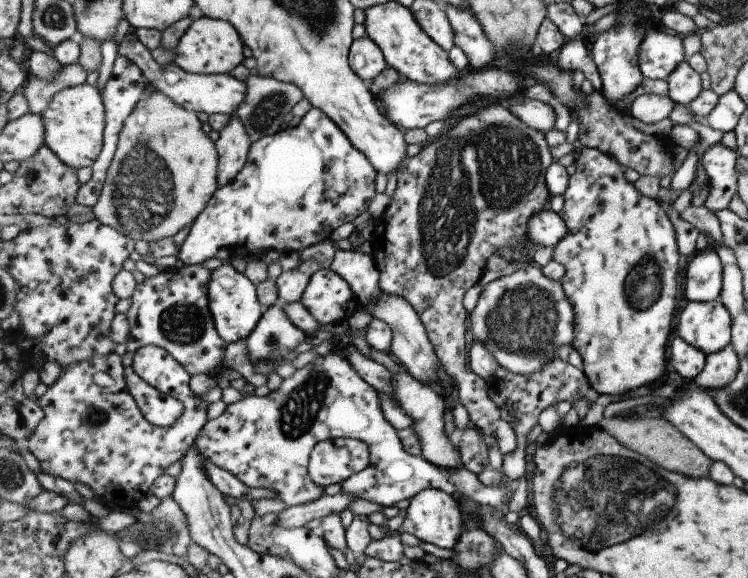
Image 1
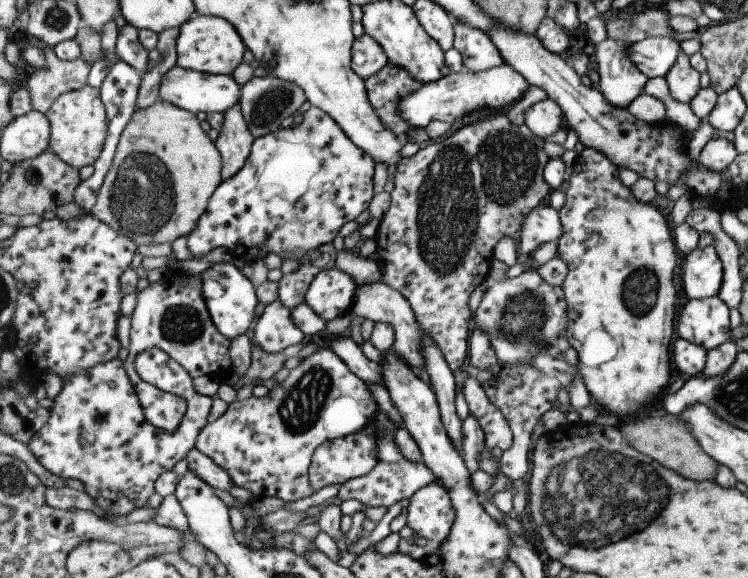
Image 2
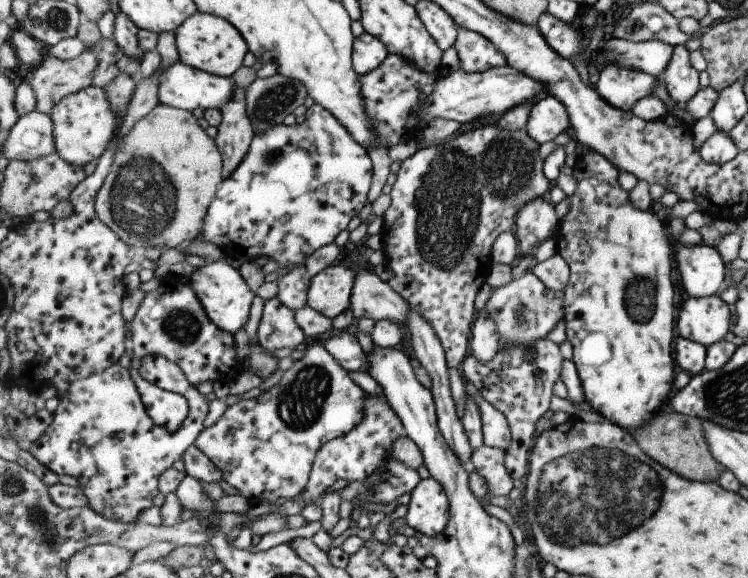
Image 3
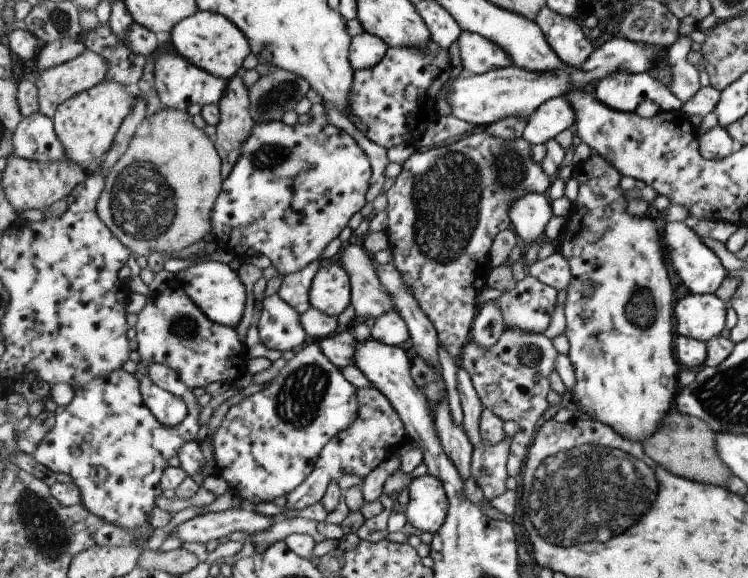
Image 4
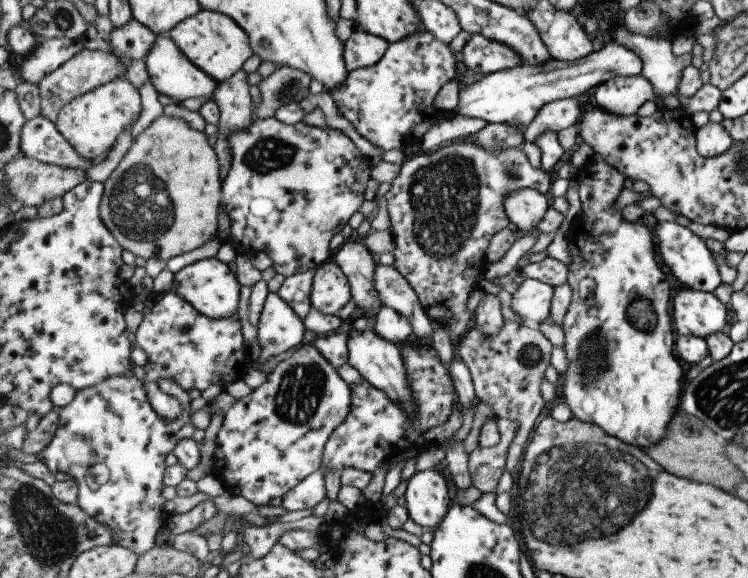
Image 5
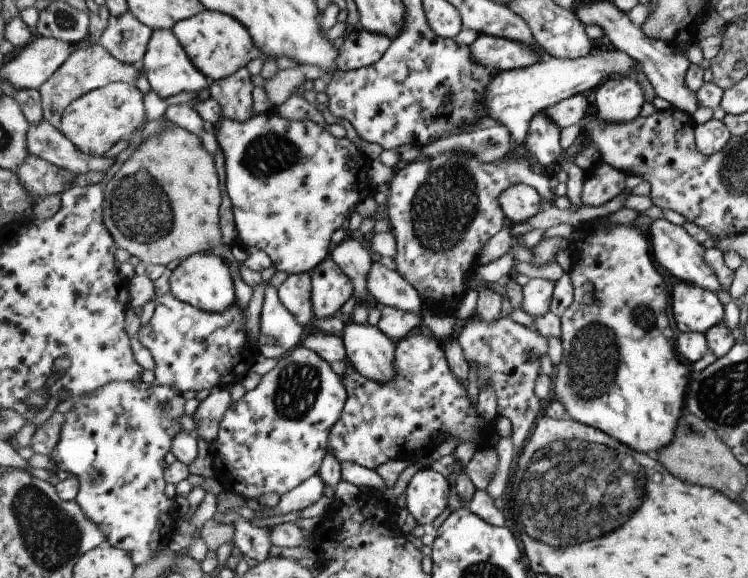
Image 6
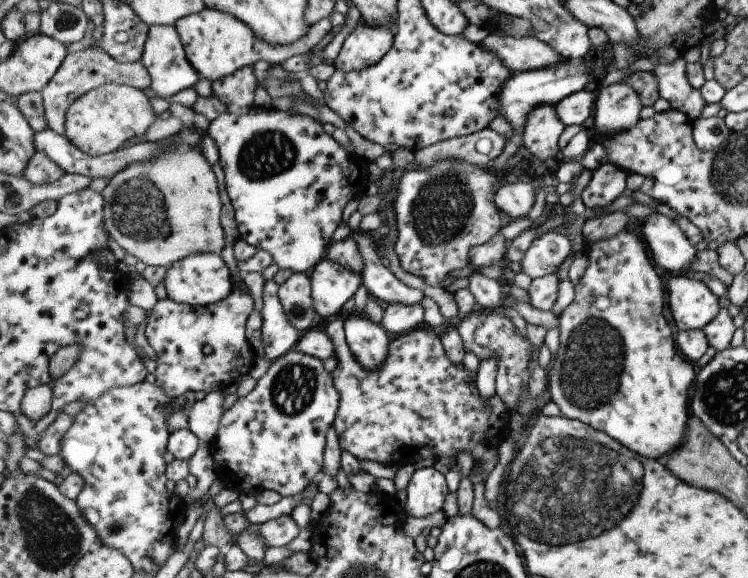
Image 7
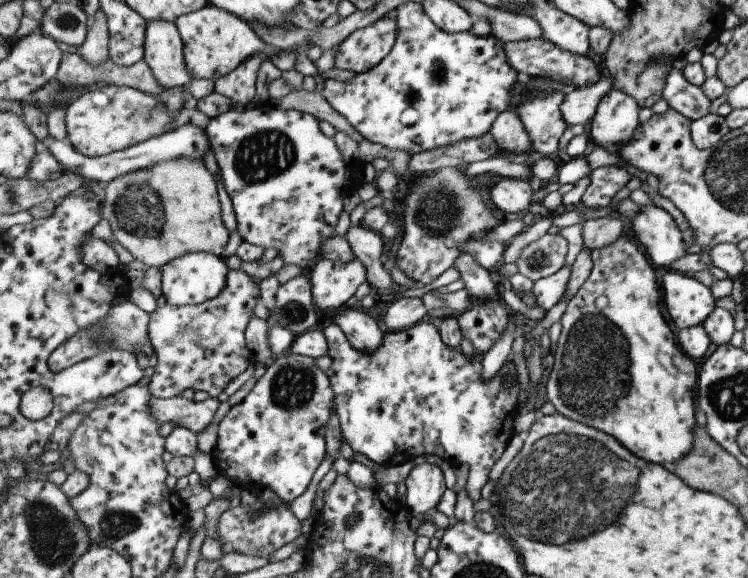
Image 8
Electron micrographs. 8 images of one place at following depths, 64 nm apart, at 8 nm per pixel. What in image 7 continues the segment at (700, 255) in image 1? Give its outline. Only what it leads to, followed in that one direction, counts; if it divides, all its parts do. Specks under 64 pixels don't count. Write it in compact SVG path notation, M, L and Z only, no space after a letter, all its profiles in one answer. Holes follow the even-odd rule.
M653 212L647 218L641 220L643 237L647 238L647 246L651 246L652 257L655 258L657 266L661 266L663 270L668 270L672 274L681 274L695 276L703 281L708 288L714 291L715 295L723 295L727 292L725 284L721 284L714 276L693 273L693 264L697 262L697 254L700 253L695 244L691 244L691 240L685 236L685 232L679 228L675 219L671 219L661 212Z

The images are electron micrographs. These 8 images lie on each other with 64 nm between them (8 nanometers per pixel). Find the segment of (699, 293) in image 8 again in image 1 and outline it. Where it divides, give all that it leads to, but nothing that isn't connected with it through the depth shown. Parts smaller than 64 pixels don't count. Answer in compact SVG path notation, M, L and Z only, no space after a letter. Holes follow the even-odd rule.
M719 300L690 301L680 313L676 334L704 355L718 353L729 344L729 312Z

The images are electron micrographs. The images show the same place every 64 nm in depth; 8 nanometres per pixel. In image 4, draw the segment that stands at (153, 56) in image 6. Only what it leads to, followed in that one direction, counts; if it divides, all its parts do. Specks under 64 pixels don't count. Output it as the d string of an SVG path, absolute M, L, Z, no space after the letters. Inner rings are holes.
M171 44L160 46L157 50L156 64L156 93L161 105L165 108L172 107L179 111L187 111L190 104L200 105L202 108L211 104L219 105L222 97L227 93L228 82L223 78L208 74L201 67L194 66L179 55Z

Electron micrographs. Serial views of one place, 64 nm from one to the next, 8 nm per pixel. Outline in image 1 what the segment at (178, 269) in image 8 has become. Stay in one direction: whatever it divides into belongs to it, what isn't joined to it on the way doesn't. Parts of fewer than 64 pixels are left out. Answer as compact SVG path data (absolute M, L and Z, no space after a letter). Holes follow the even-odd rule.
M225 264L211 271L209 308L213 314L217 334L222 335L229 344L241 338L247 339L254 332L265 312L258 298L258 286L255 286L245 273L237 272L231 264Z

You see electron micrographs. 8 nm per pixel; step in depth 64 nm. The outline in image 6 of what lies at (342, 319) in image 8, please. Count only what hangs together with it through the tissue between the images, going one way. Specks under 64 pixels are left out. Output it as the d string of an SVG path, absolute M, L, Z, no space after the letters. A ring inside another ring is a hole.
M351 321L347 324L343 337L348 358L359 373L381 383L397 378L397 346L378 325Z

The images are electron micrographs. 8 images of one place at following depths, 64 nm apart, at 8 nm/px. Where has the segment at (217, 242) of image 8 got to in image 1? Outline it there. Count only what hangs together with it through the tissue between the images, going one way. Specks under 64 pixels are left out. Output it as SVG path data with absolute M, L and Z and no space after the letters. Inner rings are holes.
M159 90L145 95L124 121L104 192L94 206L96 219L103 225L121 231L135 242L161 241L175 236L183 226L191 227L195 224L220 187L219 157L216 142L203 132L203 124L197 112L180 106Z

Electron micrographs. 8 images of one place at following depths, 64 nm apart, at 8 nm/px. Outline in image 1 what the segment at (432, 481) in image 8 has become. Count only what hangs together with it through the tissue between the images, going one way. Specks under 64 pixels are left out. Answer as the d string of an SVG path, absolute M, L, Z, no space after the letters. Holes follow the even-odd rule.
M433 488L419 492L417 496L414 496L410 500L409 507L406 510L406 517L397 531L390 532L385 527L369 523L369 534L371 534L373 541L381 540L381 538L391 533L403 534L403 532L408 532L421 541L432 543L439 548L449 548L451 550L455 548L455 544L462 537L464 525L465 517L463 516L462 507L457 497L445 490Z

